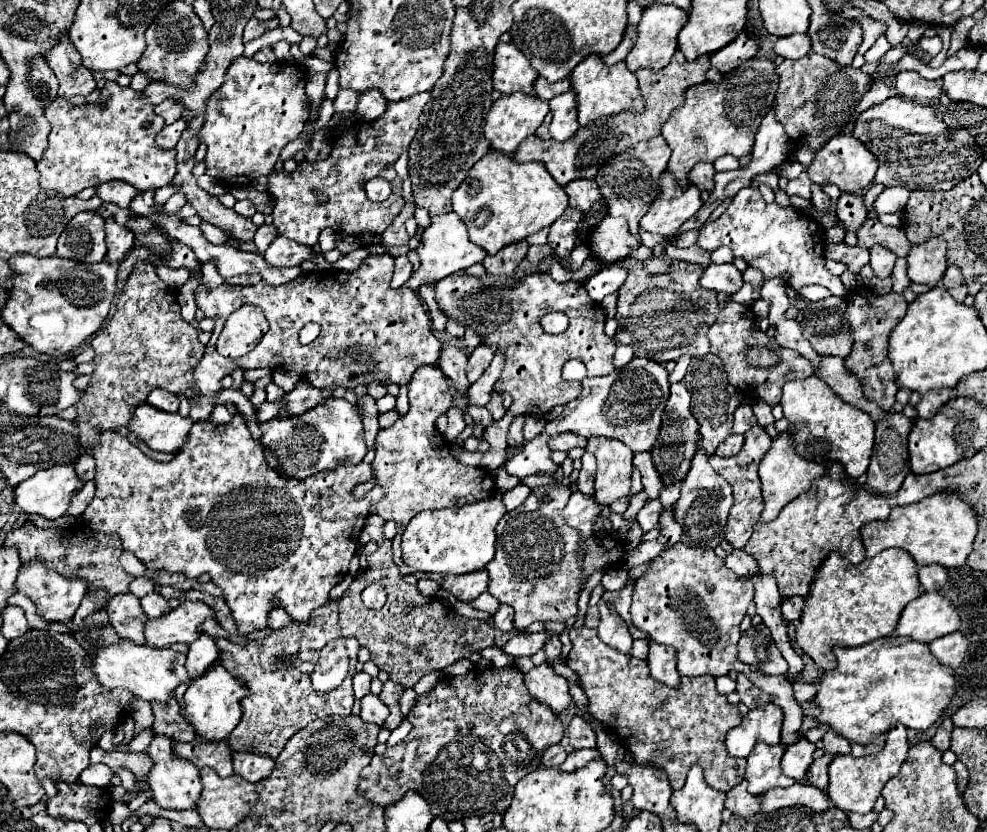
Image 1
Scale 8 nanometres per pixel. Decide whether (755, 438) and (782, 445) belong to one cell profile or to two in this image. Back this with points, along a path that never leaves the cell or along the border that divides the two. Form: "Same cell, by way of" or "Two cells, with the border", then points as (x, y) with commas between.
Two cells, with the border (759, 522), (763, 511), (759, 464), (772, 446), (773, 439)

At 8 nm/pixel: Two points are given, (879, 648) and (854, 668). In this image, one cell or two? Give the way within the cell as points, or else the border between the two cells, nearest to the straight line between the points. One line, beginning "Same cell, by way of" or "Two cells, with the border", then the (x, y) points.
Same cell, by way of (879, 664)

